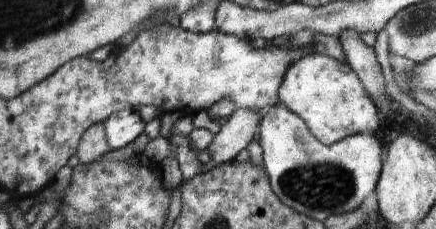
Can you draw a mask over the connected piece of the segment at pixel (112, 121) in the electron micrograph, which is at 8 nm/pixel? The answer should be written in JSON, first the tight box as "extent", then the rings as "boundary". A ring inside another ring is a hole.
{"extent":[104,108,144,150],"boundary":[[[125,108],[112,113],[104,122],[104,134],[111,150],[129,145],[144,131],[144,121],[137,109]]]}

